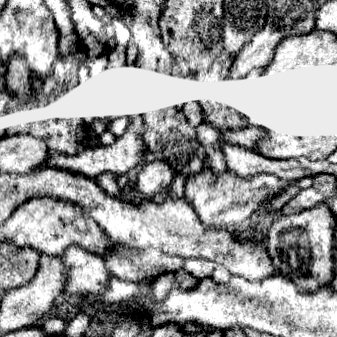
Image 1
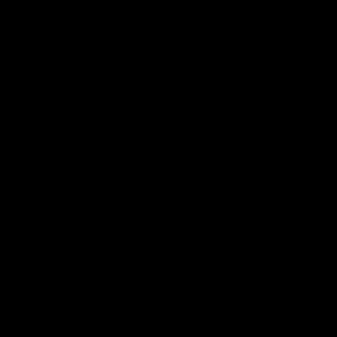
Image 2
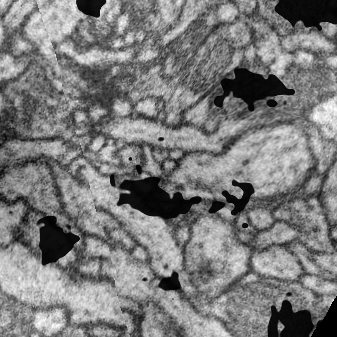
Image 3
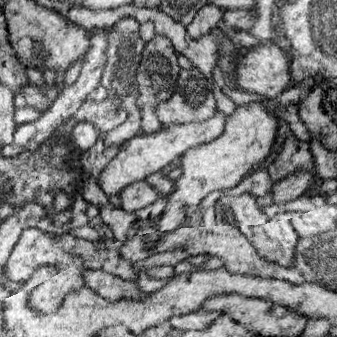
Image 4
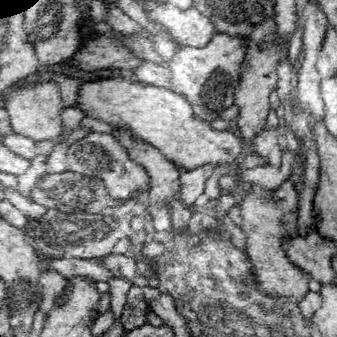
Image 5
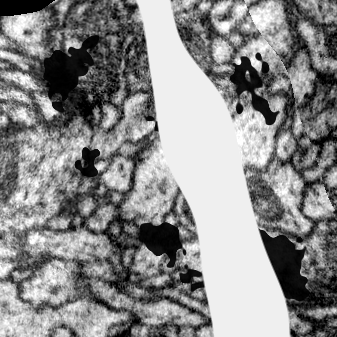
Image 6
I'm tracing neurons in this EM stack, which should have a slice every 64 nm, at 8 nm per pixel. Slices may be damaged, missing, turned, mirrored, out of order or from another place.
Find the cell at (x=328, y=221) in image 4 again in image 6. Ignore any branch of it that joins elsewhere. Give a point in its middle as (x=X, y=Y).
(x=322, y=203)

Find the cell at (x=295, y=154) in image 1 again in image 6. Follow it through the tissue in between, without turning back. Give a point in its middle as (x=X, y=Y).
(x=253, y=138)

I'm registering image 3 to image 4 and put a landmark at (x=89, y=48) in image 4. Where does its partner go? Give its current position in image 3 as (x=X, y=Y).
(x=179, y=3)

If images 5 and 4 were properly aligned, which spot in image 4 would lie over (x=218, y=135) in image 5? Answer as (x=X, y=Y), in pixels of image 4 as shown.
(x=189, y=209)

